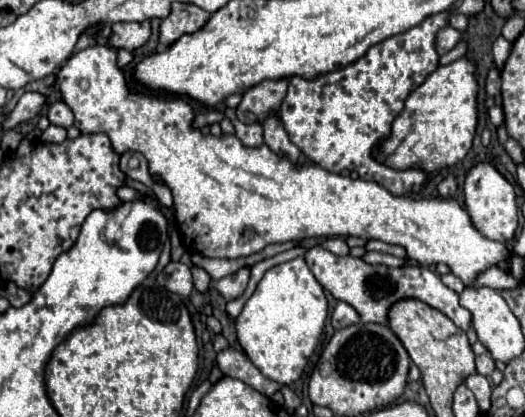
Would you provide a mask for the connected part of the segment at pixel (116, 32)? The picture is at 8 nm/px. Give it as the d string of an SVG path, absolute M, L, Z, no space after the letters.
M132 21L132 23L112 23L112 35L108 43L116 49L134 51L142 47L150 37L150 21Z

